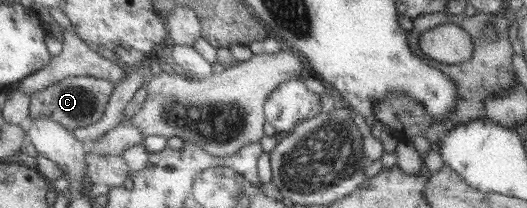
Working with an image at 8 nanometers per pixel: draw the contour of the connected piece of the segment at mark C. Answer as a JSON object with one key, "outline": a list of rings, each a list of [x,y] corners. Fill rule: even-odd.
{"outline":[[[91,76],[66,77],[57,83],[44,87],[31,94],[29,101],[29,119],[49,118],[70,131],[77,127],[93,125],[103,113],[105,105],[113,91],[114,84],[109,80]]]}

